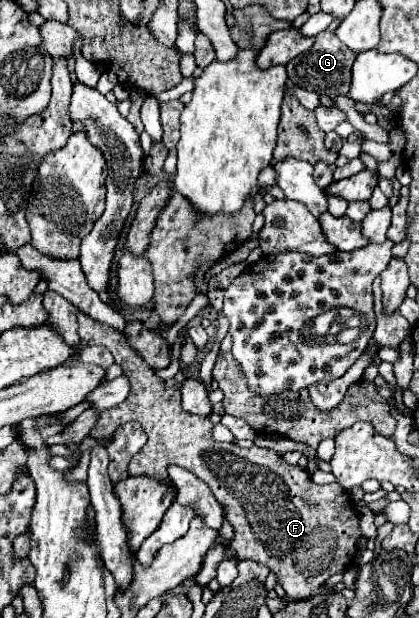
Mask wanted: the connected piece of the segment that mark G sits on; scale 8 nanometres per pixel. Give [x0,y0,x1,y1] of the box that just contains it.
[287,30,355,96]

